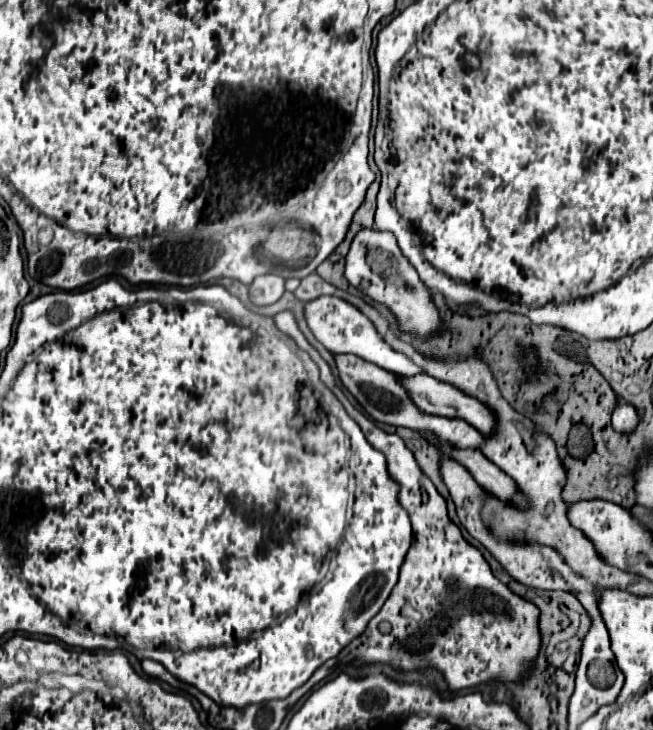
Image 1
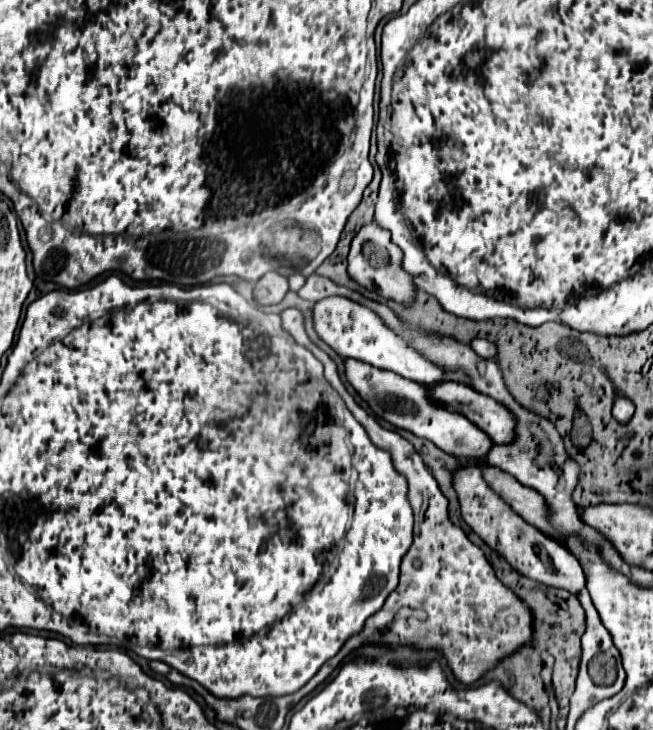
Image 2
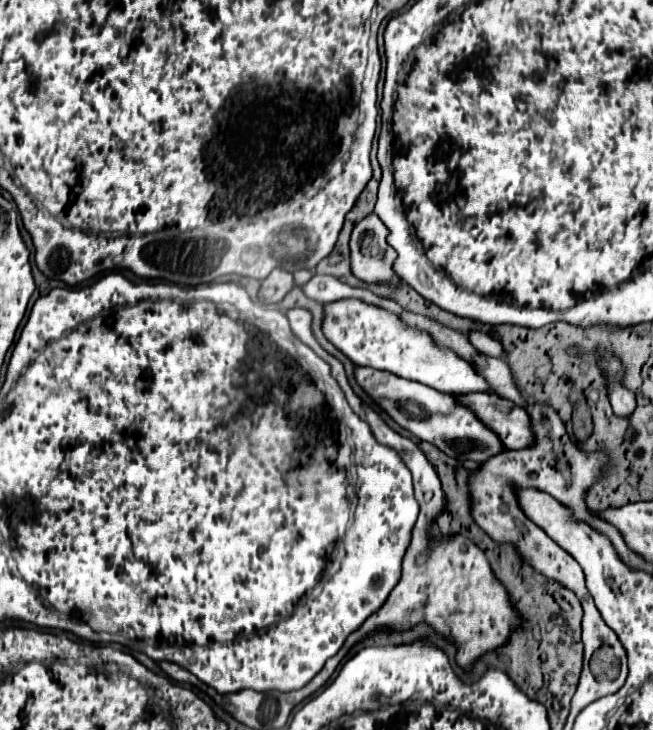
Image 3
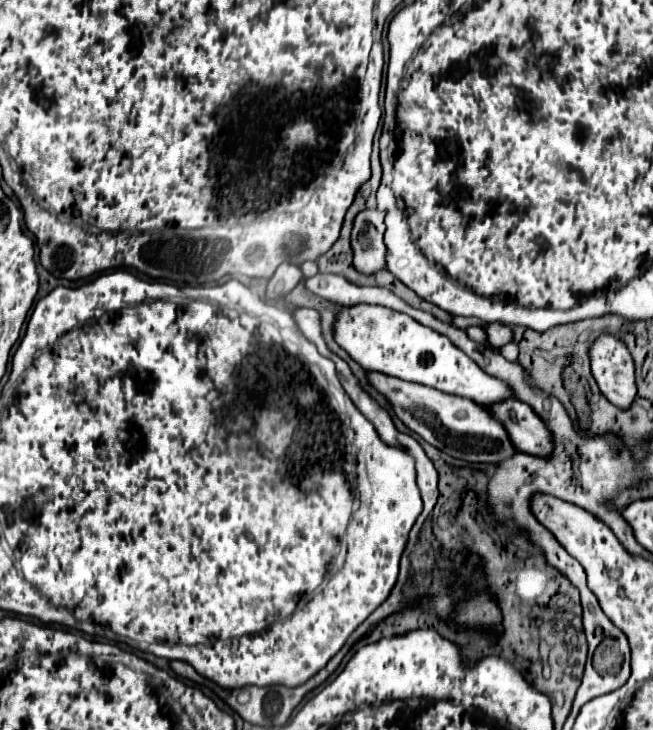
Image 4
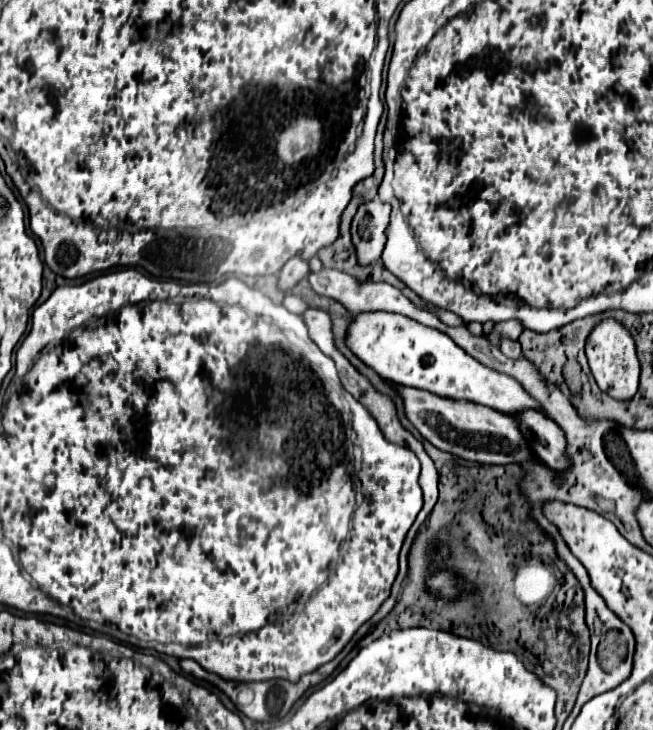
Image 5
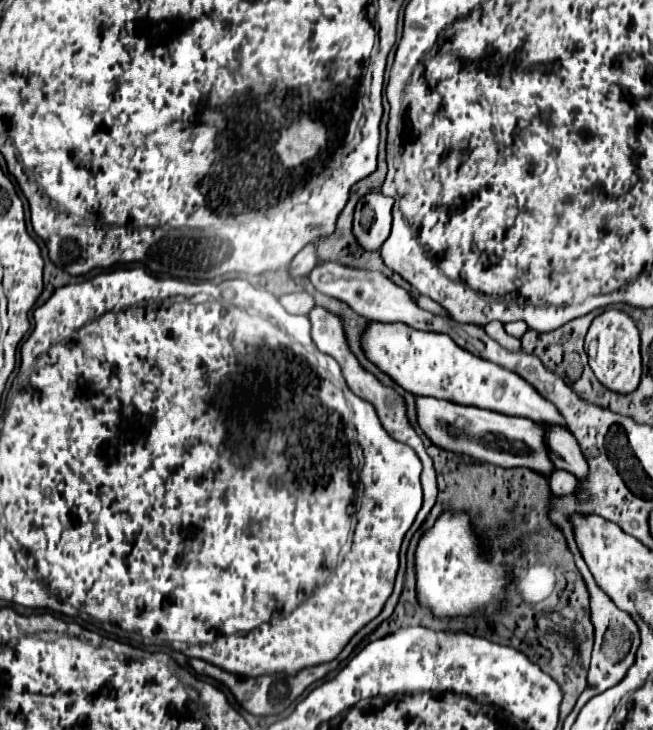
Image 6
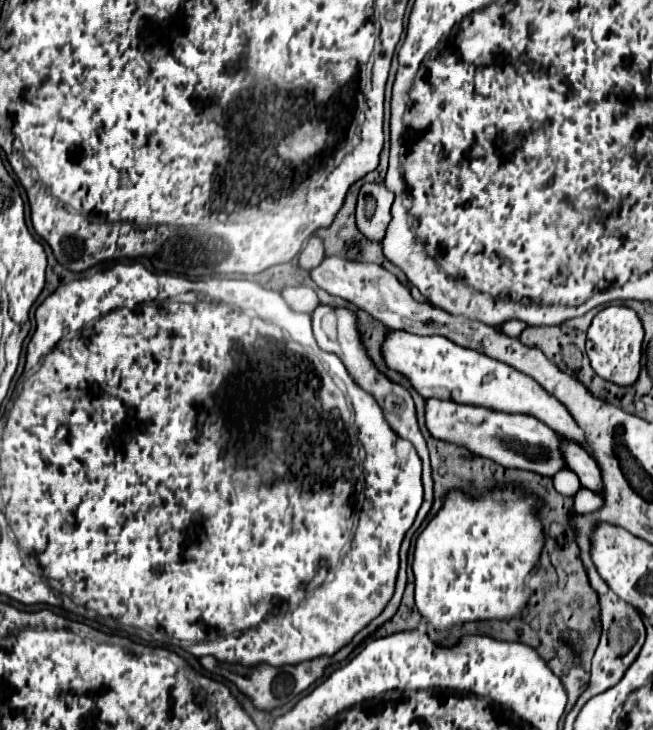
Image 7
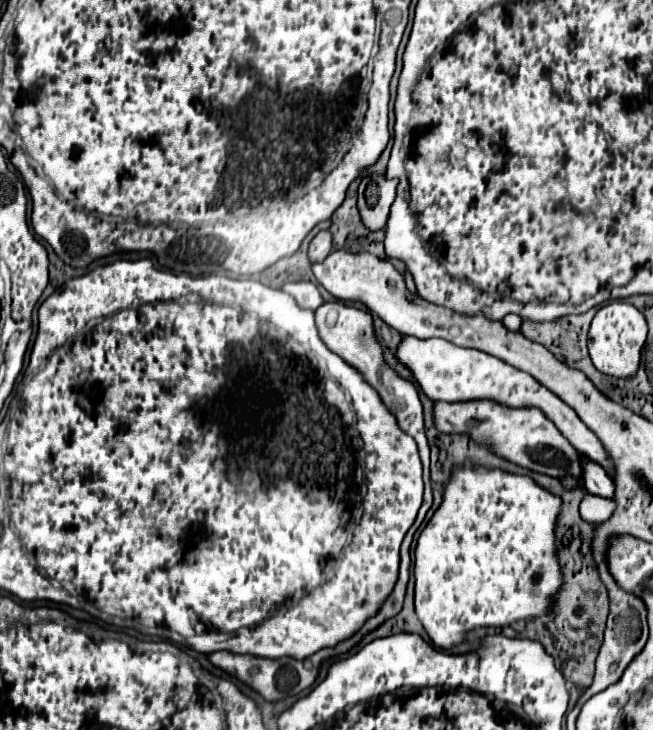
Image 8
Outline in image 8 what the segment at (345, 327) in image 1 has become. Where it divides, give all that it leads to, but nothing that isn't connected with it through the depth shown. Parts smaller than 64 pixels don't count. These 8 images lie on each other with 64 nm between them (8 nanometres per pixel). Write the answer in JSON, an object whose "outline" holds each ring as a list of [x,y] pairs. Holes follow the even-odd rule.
{"outline":[[[402,336],[400,344],[396,346],[396,358],[400,364],[404,364],[416,378],[420,390],[430,400],[444,400],[444,402],[468,402],[468,400],[492,400],[498,404],[504,404],[508,408],[538,408],[544,412],[548,420],[554,422],[554,426],[564,434],[564,438],[588,458],[596,460],[600,466],[604,466],[608,472],[612,472],[612,462],[608,460],[608,454],[604,452],[600,440],[580,422],[576,412],[568,408],[558,396],[554,396],[548,388],[544,388],[540,382],[536,382],[530,374],[524,374],[522,370],[516,370],[514,366],[478,352],[478,350],[466,350],[460,346],[454,346],[442,338],[428,338],[420,340],[414,336]]]}

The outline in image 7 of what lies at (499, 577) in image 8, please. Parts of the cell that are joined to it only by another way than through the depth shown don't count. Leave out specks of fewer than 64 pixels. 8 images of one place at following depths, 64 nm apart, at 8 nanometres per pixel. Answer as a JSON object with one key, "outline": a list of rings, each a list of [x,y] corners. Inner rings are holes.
{"outline":[[[500,486],[500,492],[492,496],[480,496],[480,500],[464,500],[464,496],[448,496],[442,510],[418,536],[414,551],[415,605],[420,614],[436,630],[448,630],[456,622],[474,622],[490,618],[512,618],[524,610],[530,592],[522,586],[522,580],[536,566],[542,552],[542,524],[534,512],[538,498],[524,492],[512,492],[512,486]]]}

